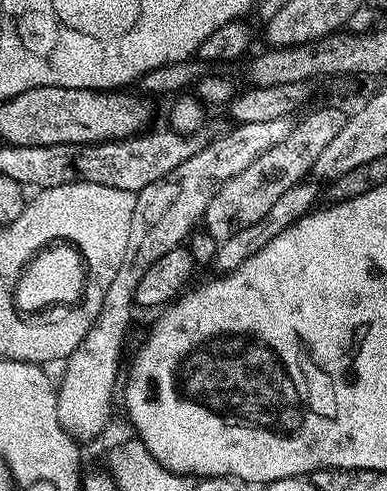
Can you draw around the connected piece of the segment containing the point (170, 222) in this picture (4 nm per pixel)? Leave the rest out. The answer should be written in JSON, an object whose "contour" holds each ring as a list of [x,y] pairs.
{"contour":[[[290,116],[266,120],[265,123],[236,124],[224,137],[208,140],[207,146],[193,159],[185,159],[181,167],[173,167],[169,175],[149,183],[149,187],[135,194],[133,220],[129,222],[129,243],[125,255],[119,258],[113,283],[105,293],[100,311],[90,322],[91,330],[83,342],[71,353],[63,378],[57,381],[57,417],[61,427],[73,438],[85,443],[95,437],[111,421],[111,404],[115,401],[115,380],[119,377],[119,360],[123,357],[123,344],[131,329],[131,312],[137,309],[135,292],[137,283],[161,259],[161,255],[180,248],[191,233],[191,228],[202,222],[205,211],[217,191],[233,175],[241,175],[253,159],[265,155],[269,147],[277,147],[289,135],[293,121]]]}

